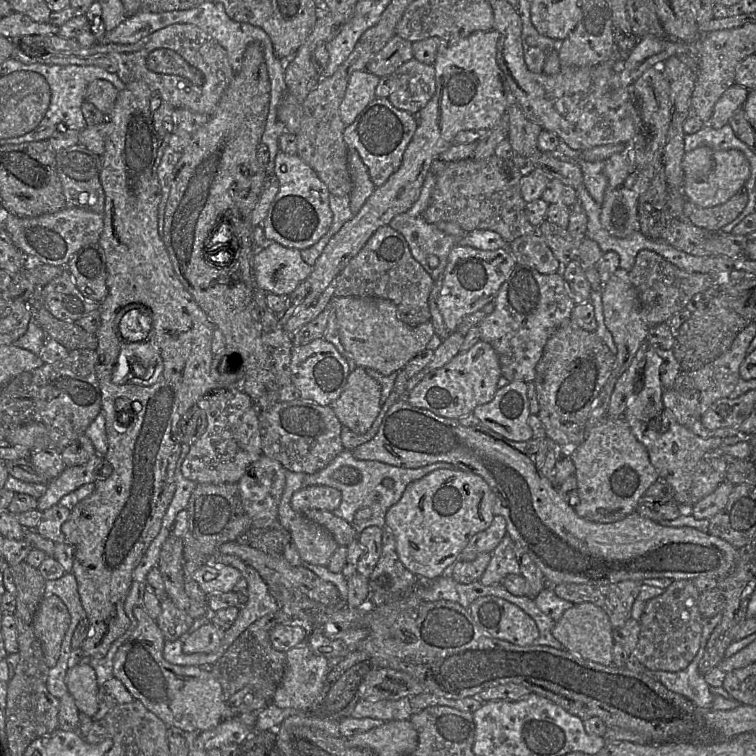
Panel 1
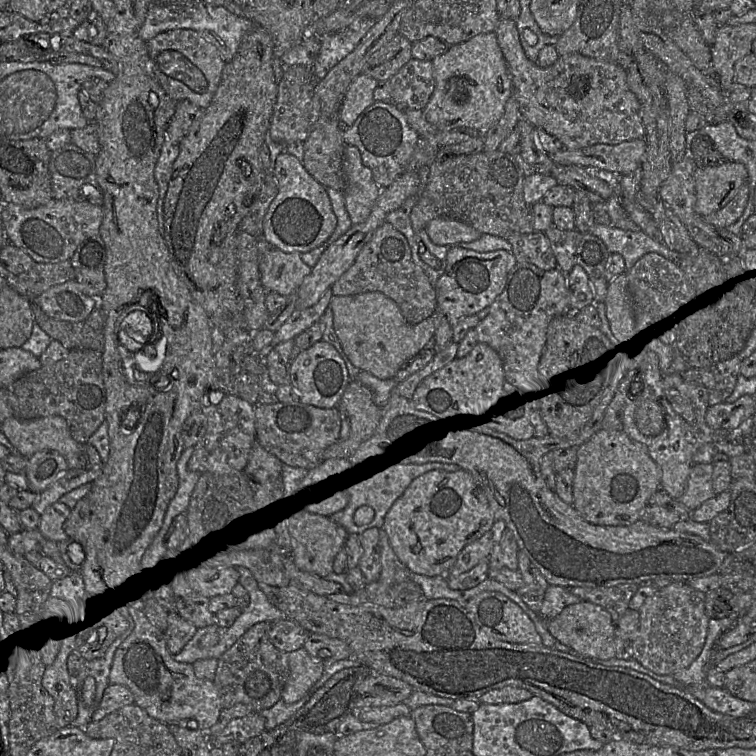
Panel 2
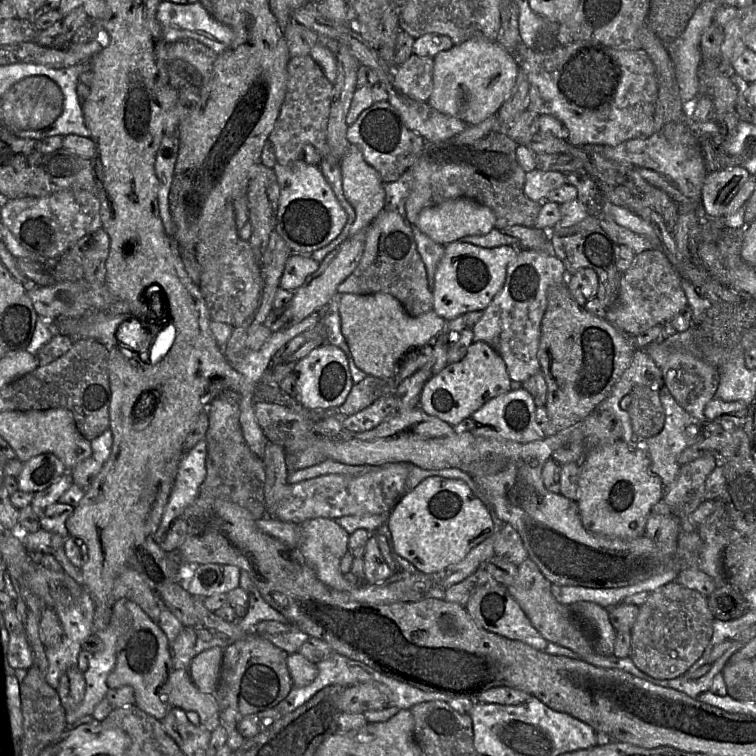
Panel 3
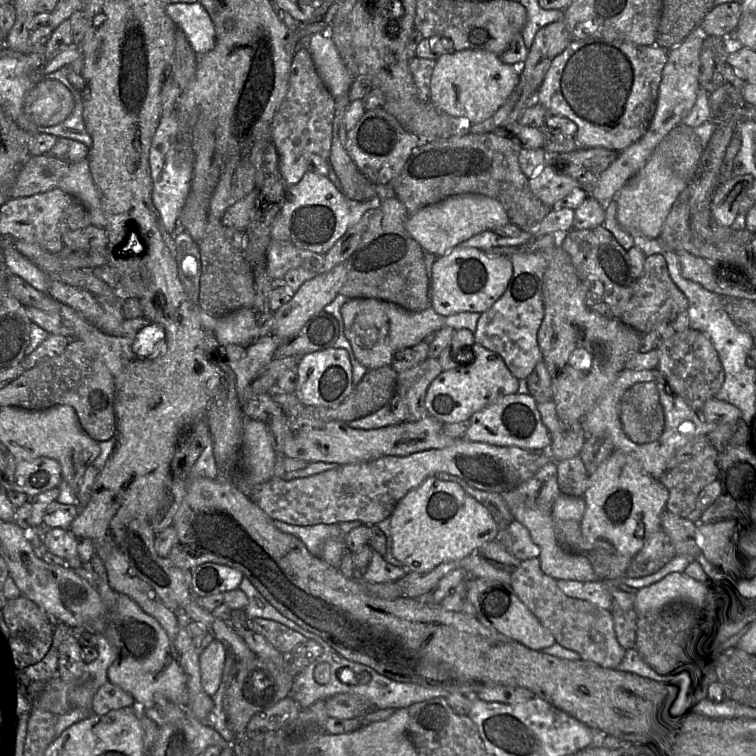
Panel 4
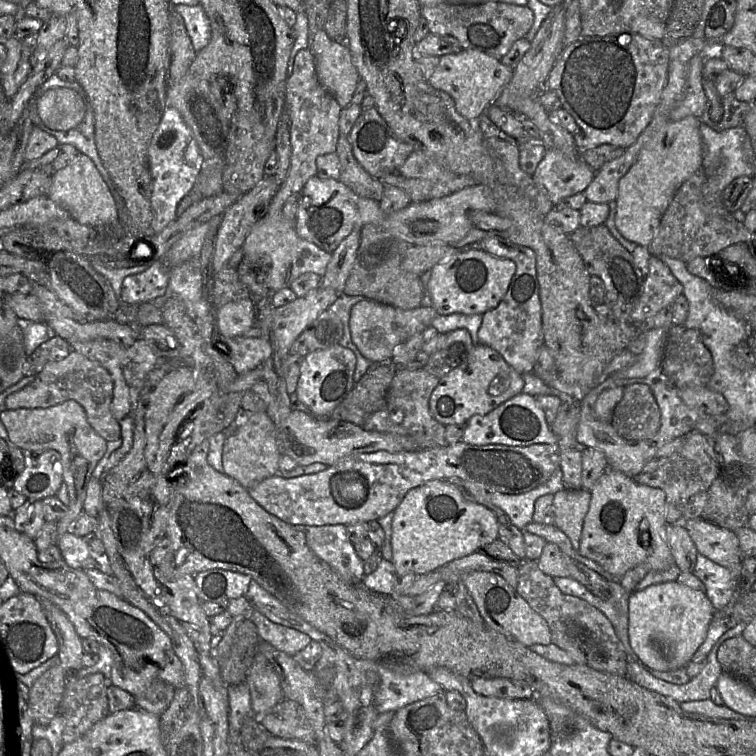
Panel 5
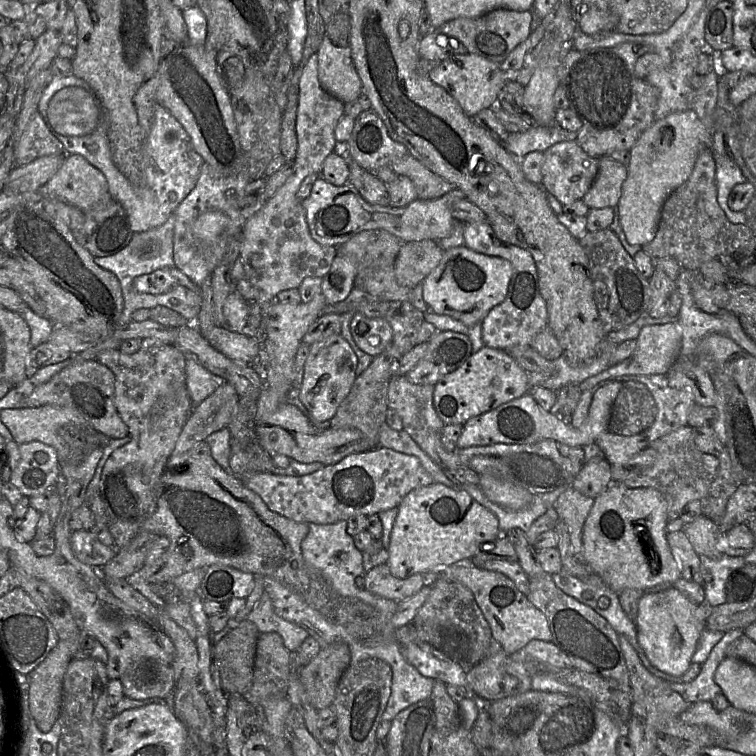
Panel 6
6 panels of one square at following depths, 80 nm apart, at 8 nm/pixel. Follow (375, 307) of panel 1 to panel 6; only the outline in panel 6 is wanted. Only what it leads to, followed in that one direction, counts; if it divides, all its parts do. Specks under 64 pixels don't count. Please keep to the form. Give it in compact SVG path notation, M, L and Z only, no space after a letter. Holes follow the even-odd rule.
M356 312L350 322L350 331L357 346L373 357L393 343L392 328L382 318L367 317Z

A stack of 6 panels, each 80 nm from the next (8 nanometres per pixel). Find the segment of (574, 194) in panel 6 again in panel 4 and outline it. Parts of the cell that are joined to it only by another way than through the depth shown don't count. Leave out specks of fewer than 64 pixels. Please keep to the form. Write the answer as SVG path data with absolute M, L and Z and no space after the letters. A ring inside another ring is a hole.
M546 163L529 178L529 187L538 199L552 207L580 185L574 178L558 172L552 164Z

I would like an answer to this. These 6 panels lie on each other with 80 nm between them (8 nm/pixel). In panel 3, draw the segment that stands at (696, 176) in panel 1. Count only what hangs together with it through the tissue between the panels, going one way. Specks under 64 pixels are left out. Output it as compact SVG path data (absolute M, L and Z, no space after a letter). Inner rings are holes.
M741 166L708 172L700 196L703 214L723 219L725 208L749 178L749 172Z

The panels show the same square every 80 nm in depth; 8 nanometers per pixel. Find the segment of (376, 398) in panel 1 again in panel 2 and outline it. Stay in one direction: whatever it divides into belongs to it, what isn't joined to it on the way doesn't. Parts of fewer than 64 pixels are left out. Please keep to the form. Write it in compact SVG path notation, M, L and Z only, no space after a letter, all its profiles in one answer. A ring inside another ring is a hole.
M357 379L350 380L336 408L348 419L350 436L327 447L322 453L322 462L348 459L371 437L382 417L382 409L374 403L371 390Z

